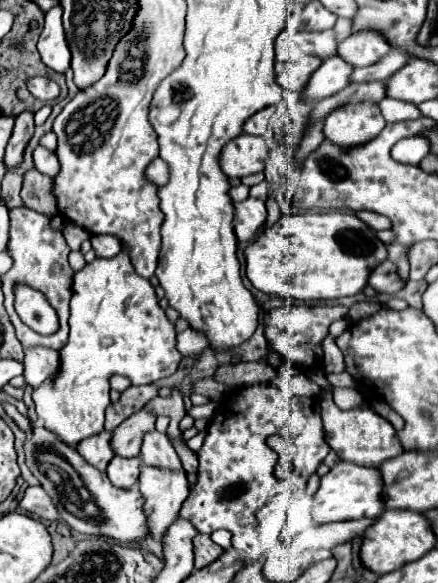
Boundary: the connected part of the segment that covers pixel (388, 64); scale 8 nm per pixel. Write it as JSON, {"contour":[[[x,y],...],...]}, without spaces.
{"contour":[[[391,50],[387,56],[383,56],[383,60],[379,60],[373,66],[367,68],[355,68],[351,74],[349,82],[373,82],[373,80],[387,80],[389,76],[393,76],[409,58],[405,52],[399,50]]]}

